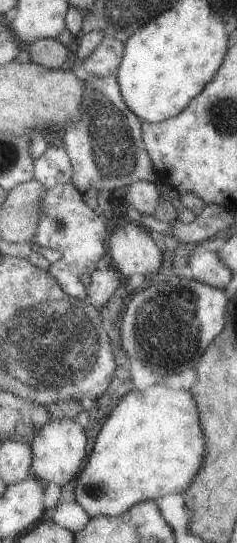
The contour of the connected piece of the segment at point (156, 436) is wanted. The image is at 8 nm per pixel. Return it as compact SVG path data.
M152 384L143 390L132 390L123 395L100 426L94 445L82 471L74 483L74 501L90 517L119 516L134 504L158 499L187 488L199 472L205 456L204 439L200 431L199 413L188 390Z

